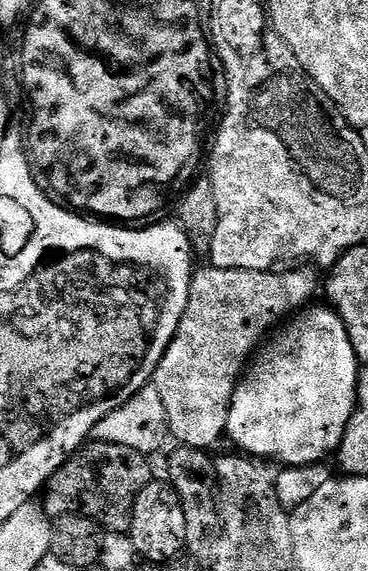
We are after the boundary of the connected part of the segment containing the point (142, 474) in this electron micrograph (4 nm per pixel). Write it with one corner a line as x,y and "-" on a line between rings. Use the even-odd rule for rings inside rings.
100,440
84,443
47,481
41,496
43,509
52,518
82,513
106,531
108,528
111,532
130,533
137,494
141,494
141,490
145,490
145,486
153,480
151,464
147,460
150,459
144,453
129,446

